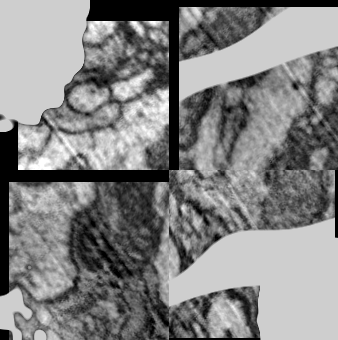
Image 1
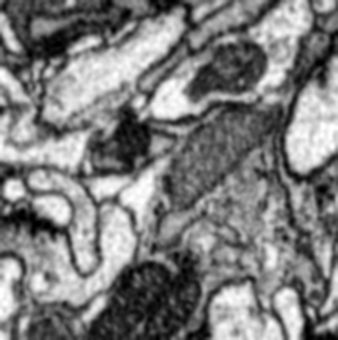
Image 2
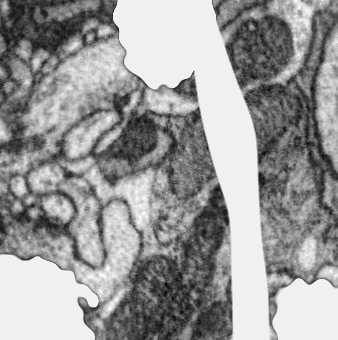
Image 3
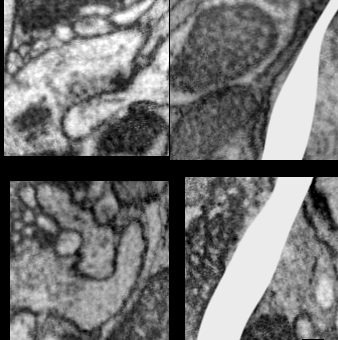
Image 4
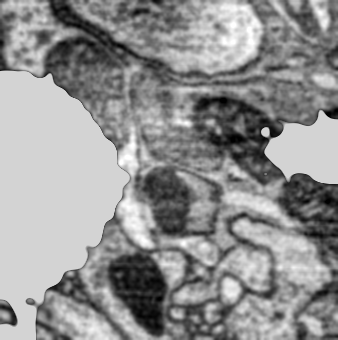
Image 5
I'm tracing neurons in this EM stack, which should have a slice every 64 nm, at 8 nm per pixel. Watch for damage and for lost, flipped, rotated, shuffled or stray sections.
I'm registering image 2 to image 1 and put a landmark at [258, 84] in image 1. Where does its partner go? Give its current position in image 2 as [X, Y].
[120, 97]

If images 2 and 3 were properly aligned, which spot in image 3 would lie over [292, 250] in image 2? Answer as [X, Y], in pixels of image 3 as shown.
[332, 226]

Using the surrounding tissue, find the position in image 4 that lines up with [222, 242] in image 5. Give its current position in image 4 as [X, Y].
[113, 230]

